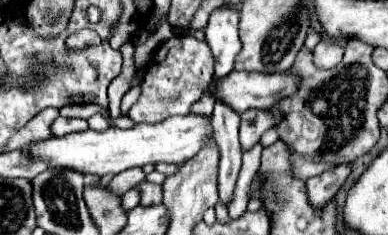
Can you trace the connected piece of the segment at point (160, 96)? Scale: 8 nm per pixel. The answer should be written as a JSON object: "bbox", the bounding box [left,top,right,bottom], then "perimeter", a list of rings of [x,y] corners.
{"bbox":[127,36,214,123],"perimeter":[[[174,36],[158,46],[150,57],[140,85],[140,97],[130,107],[127,116],[134,123],[158,123],[172,115],[188,115],[192,103],[200,99],[212,81],[214,59],[206,41],[189,36]]]}

